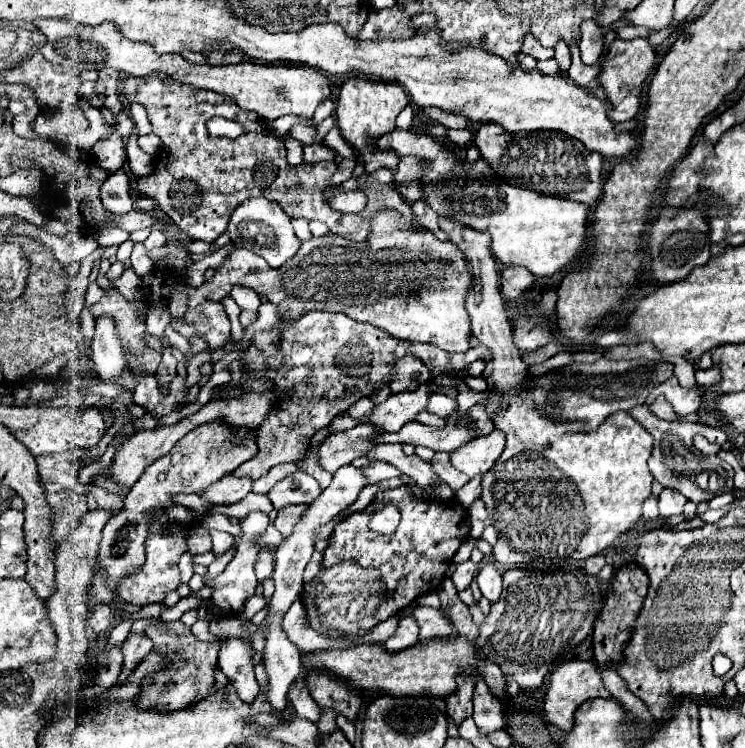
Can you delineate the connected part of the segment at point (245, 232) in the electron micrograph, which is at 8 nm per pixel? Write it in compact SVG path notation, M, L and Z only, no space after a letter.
M263 197L245 201L243 205L239 205L235 209L235 213L229 221L227 235L231 237L231 241L237 247L245 247L245 249L251 249L253 253L259 253L269 263L269 267L281 267L301 247L301 241L297 239L293 225L291 225L291 217L287 217L279 205L275 205Z

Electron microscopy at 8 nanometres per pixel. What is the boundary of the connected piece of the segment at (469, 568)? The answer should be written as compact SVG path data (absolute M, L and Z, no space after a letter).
M467 559L467 561L459 563L459 565L457 565L457 569L455 569L455 573L453 573L453 577L451 577L451 581L453 581L453 583L455 583L455 587L457 587L457 591L467 589L467 587L469 587L469 583L473 581L475 573L477 573L477 567L475 567L475 563L473 563L471 559Z

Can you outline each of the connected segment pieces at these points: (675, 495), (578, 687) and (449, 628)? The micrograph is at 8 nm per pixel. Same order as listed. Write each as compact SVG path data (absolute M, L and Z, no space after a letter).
M663 489L659 495L659 515L661 517L673 517L683 513L683 505L687 499L677 489Z
M567 661L567 663L561 663L557 671L551 675L543 709L549 723L553 723L563 731L571 731L575 723L575 711L579 709L579 705L583 705L587 699L593 699L593 697L611 697L609 689L603 685L599 669L589 661Z
M411 605L399 611L399 616L415 615L417 623L419 623L419 639L427 641L427 639L435 639L435 637L447 637L453 633L453 625L449 621L449 617L435 607L423 607L423 605Z

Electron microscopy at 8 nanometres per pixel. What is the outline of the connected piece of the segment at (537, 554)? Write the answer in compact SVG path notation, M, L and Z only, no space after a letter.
M441 219L441 229L447 237L459 245L463 255L469 261L473 273L473 289L467 295L467 311L471 317L473 335L491 349L493 361L485 367L483 379L489 385L489 403L487 415L493 419L495 427L505 433L505 449L501 457L495 461L493 469L483 477L483 495L485 507L497 529L497 545L493 547L493 557L501 565L501 569L531 569L543 571L555 559L587 559L629 531L641 517L641 505L647 497L651 497L653 475L647 467L647 459L651 457L653 437L643 425L639 425L627 411L617 411L607 417L603 425L595 431L565 431L563 423L553 423L549 417L535 411L535 401L527 391L527 365L521 359L519 349L513 343L511 323L505 313L497 263L491 255L491 235L487 231L477 231L467 225L461 225L453 219Z

